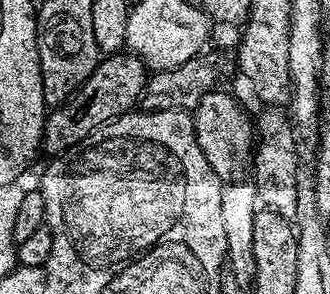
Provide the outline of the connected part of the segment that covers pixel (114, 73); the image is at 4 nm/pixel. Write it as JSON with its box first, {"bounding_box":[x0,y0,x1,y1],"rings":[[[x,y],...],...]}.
{"bounding_box":[44,52,147,156],"rings":[[[122,52],[105,56],[98,61],[95,72],[61,106],[52,107],[45,119],[44,153],[56,156],[82,142],[91,132],[101,126],[122,118],[138,105],[145,91],[147,67],[140,58]]]}

